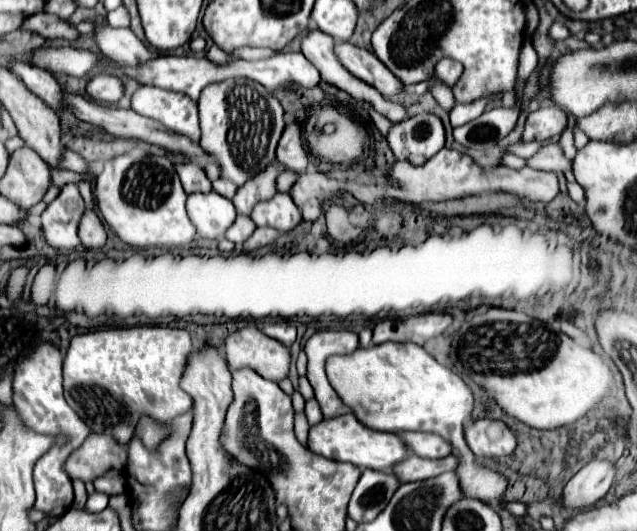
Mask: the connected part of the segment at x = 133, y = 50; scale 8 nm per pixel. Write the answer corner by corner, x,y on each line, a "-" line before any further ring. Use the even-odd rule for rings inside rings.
95,21
93,39
103,55
109,55
117,61
127,61
129,65
137,65
141,61
147,61
149,57
157,57
135,37
131,29
115,29
111,25

